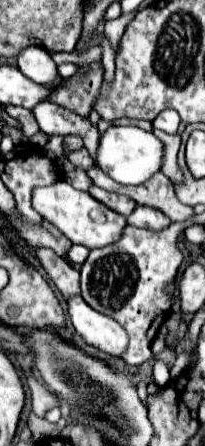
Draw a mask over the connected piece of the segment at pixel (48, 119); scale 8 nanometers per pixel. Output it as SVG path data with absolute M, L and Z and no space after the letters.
M42 101L32 109L40 131L46 135L78 135L84 141L84 147L92 155L96 165L96 147L98 147L98 127L90 123L88 117L80 117L78 113L72 113L66 107L60 107L50 101Z

